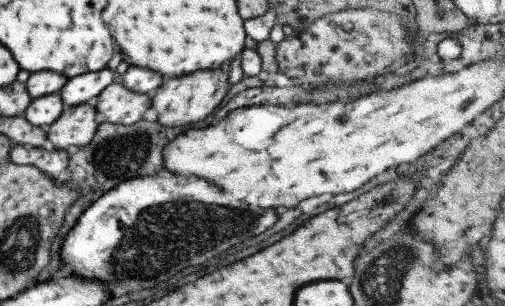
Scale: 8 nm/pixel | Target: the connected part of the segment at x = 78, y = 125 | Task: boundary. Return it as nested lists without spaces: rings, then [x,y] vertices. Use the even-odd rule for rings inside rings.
[[[87,103],[67,106],[45,128],[46,146],[61,150],[66,150],[69,145],[85,147],[95,135],[99,121],[95,107]]]

